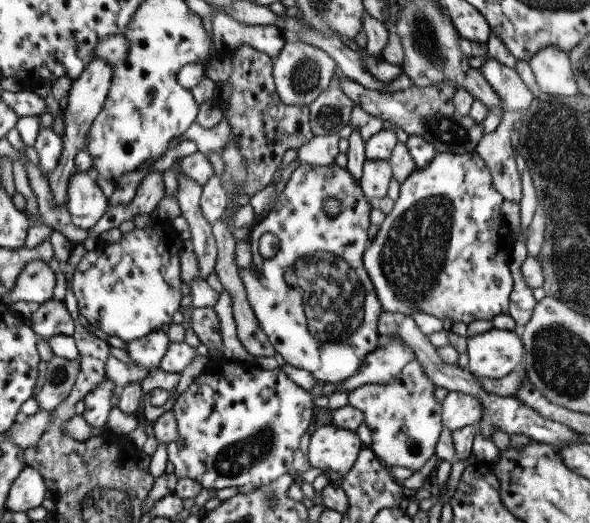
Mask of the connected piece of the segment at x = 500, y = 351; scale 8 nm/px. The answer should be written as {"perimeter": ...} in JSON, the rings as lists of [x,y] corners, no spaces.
{"perimeter":[[[489,330],[466,337],[466,371],[473,377],[500,379],[509,371],[522,366],[521,340],[512,330]]]}

